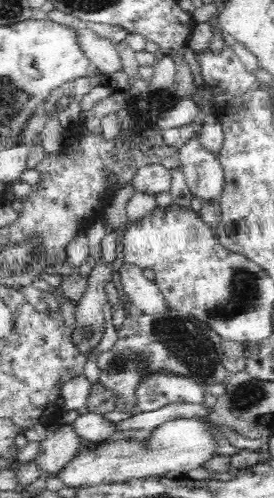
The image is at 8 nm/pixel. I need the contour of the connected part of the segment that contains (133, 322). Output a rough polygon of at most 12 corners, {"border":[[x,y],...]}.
{"border":[[128,311],[96,356],[115,411],[166,373],[221,385],[222,340],[195,317]]}

